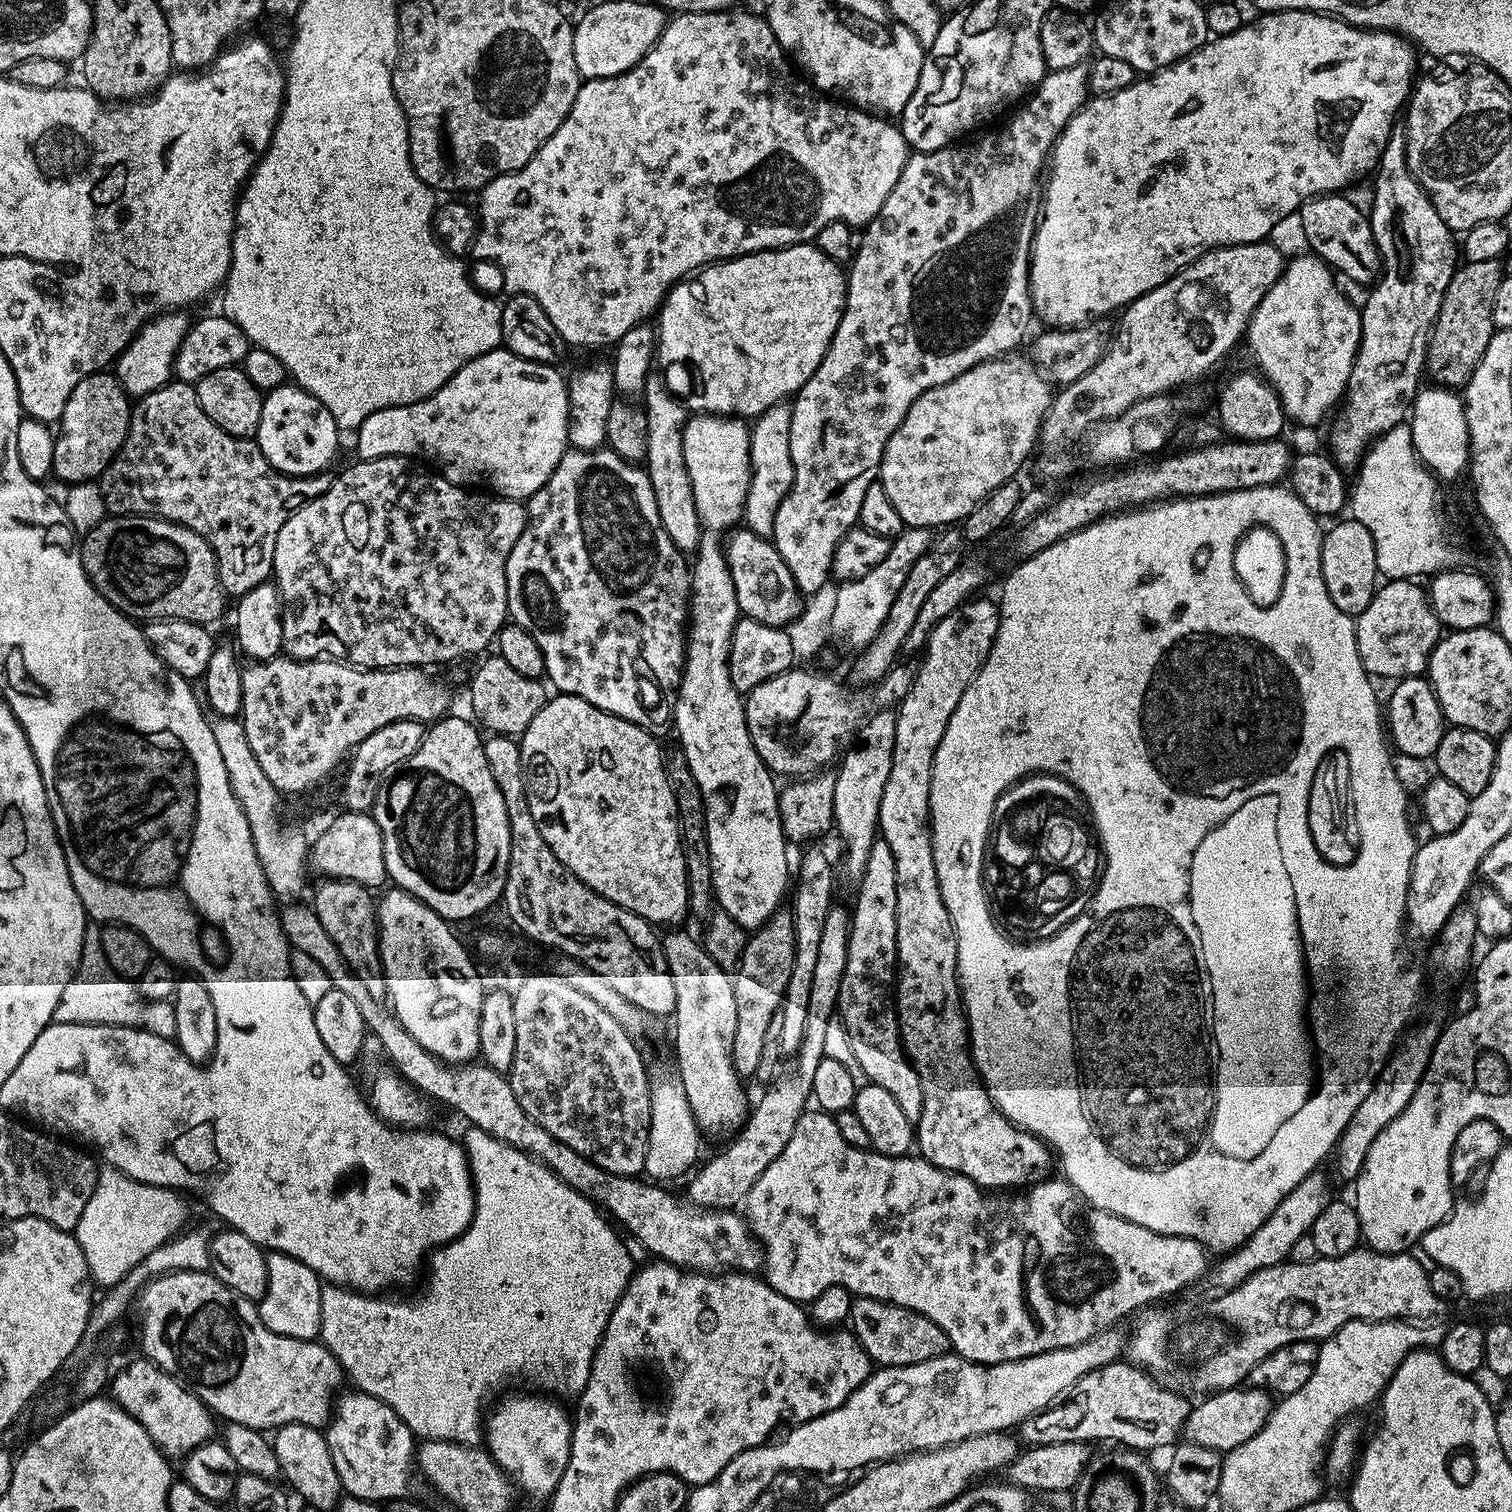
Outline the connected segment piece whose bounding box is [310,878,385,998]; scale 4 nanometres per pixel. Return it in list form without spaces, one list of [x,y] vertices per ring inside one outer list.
[[[324,878],[319,883],[316,897],[310,900],[311,907],[318,914],[318,922],[322,922],[326,934],[334,938],[334,946],[342,950],[342,958],[349,968],[366,982],[366,990],[370,990],[374,997],[383,997],[385,990],[380,966],[380,930],[376,923],[378,904],[373,893],[353,880]]]

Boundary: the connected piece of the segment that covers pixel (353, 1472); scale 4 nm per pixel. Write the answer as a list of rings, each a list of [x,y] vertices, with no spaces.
[[[359,1390],[345,1391],[335,1401],[334,1411],[326,1425],[326,1435],[330,1446],[330,1458],[334,1458],[334,1470],[338,1470],[341,1489],[349,1497],[373,1502],[398,1500],[409,1495],[412,1488],[412,1468],[414,1472],[414,1437],[412,1431],[377,1396]]]

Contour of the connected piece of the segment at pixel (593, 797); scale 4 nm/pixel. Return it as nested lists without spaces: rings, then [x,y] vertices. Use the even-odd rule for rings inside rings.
[[[556,694],[549,699],[547,704],[534,714],[534,722],[519,737],[520,757],[524,767],[524,781],[526,782],[526,798],[530,802],[530,814],[534,814],[534,822],[546,838],[550,850],[562,862],[562,866],[570,869],[576,877],[590,890],[602,894],[610,902],[630,910],[635,916],[640,916],[653,926],[670,924],[666,926],[683,925],[684,919],[689,919],[688,910],[688,879],[686,878],[686,862],[680,845],[680,823],[676,821],[676,803],[674,794],[670,790],[668,770],[666,767],[665,749],[660,749],[660,744],[655,740],[653,733],[646,728],[639,728],[634,722],[626,722],[609,712],[598,710],[590,702],[577,696]]]

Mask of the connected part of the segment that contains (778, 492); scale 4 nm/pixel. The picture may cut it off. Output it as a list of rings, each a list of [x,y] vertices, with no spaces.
[[[791,403],[770,406],[762,415],[755,417],[750,424],[750,490],[744,503],[743,523],[747,531],[765,538],[771,537],[774,530],[775,514],[782,506],[782,498],[794,482],[794,462],[790,458],[790,422],[792,421]]]

